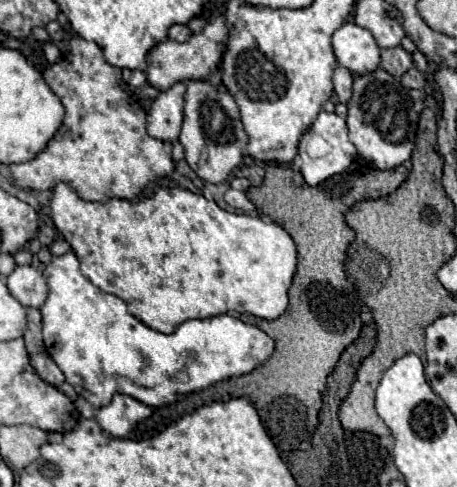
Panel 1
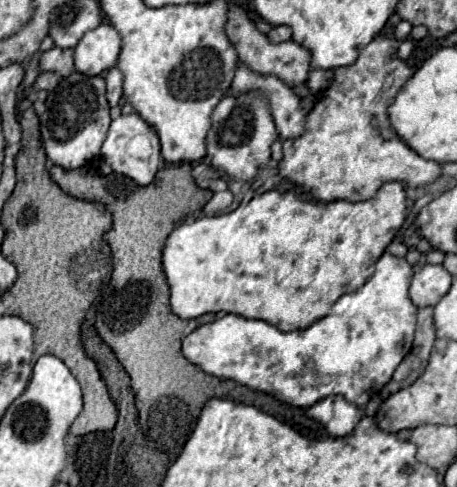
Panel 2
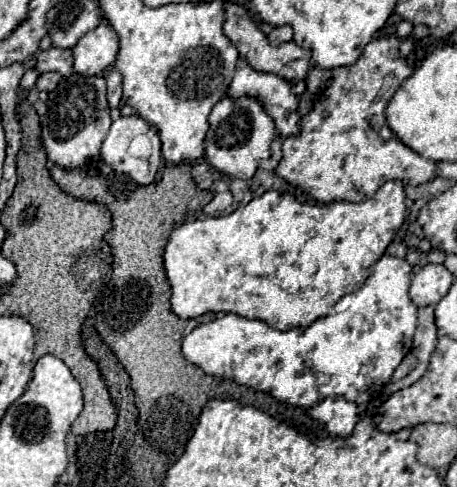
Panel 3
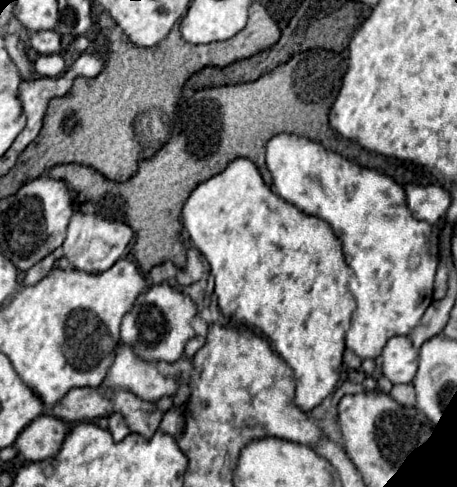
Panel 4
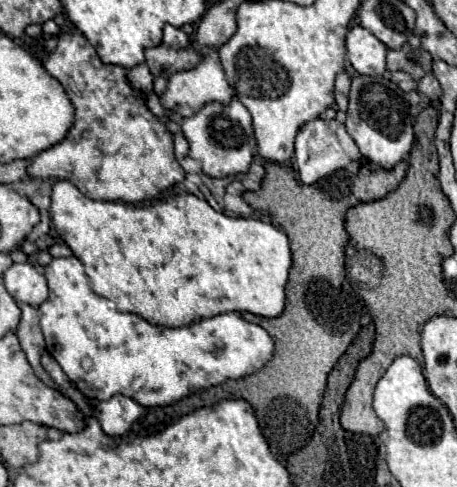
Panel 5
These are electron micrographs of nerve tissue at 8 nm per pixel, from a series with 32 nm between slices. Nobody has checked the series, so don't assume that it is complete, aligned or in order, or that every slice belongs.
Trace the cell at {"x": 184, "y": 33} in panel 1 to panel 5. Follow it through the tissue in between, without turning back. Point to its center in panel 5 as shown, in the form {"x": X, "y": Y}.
{"x": 175, "y": 39}

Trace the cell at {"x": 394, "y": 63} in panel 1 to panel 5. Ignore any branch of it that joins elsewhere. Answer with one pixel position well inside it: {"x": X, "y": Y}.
{"x": 418, "y": 63}

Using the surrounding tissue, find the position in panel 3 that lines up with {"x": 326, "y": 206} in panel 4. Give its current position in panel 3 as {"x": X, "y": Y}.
{"x": 269, "y": 340}

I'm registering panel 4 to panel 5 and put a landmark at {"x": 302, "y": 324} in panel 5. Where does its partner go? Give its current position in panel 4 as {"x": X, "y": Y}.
{"x": 235, "y": 135}

